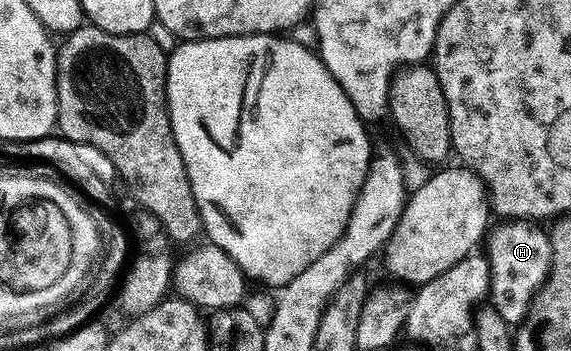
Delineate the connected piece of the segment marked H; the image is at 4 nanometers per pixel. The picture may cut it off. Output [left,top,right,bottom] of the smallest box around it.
[485,220,551,327]

